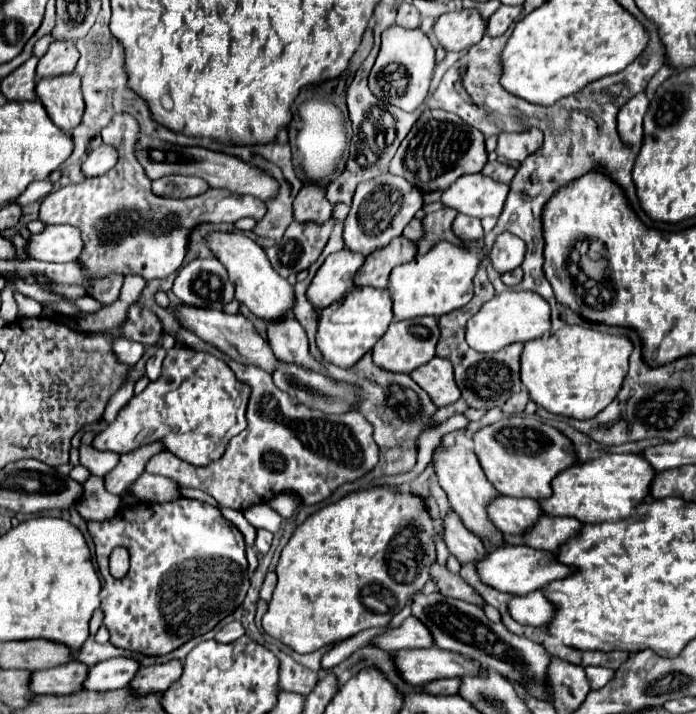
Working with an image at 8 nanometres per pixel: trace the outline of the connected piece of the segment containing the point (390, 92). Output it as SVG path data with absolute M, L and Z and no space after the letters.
M392 25L382 33L382 47L370 71L368 87L378 99L396 105L402 111L414 111L428 95L434 67L434 45L430 43L428 35L420 29L404 29Z

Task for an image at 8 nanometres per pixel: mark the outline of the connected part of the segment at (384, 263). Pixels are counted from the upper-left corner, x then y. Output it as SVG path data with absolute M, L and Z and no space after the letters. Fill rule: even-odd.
M396 237L388 247L378 249L376 253L366 257L364 265L354 275L354 285L386 289L390 271L400 263L412 261L414 257L416 257L416 243L408 241L406 237Z

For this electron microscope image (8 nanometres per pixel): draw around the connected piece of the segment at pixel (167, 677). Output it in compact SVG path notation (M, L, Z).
M170 659L166 663L156 663L150 667L142 667L136 679L130 683L136 695L166 691L174 681L182 677L184 663L180 659Z

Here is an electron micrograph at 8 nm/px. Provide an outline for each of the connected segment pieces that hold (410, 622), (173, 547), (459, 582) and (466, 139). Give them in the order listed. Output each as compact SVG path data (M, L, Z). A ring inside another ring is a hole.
M408 617L398 629L390 629L372 641L386 651L434 647L434 637L418 617Z
M184 497L184 499L176 499L172 503L166 503L166 505L138 503L136 507L122 507L116 515L120 515L120 517L114 517L114 519L104 521L104 523L92 523L92 521L88 523L88 529L90 529L94 545L96 545L98 569L100 569L100 575L104 579L104 585L102 585L102 591L100 591L102 609L104 609L104 625L108 627L110 641L114 645L130 649L130 651L140 651L140 653L146 653L146 655L168 655L170 651L178 649L186 641L212 631L224 617L228 617L230 613L234 613L236 607L242 605L242 601L246 597L246 591L248 591L248 561L246 561L244 535L238 531L236 525L232 525L228 519L224 519L224 515L216 507L212 507L208 503L202 503L202 501L196 501L196 499L186 499ZM118 545L124 545L130 551L130 569L128 569L128 573L122 579L114 579L110 575L110 571L108 571L108 557L110 557L112 549L118 547Z
M434 563L430 575L436 579L438 589L442 591L442 595L448 595L448 597L454 597L454 599L462 599L462 601L474 603L478 607L486 605L484 599L474 591L474 587L470 587L460 575L450 573L446 567L440 567L438 563Z
M426 109L414 123L410 133L400 143L394 159L390 161L390 173L404 177L408 183L424 193L444 191L458 177L482 171L486 163L484 135L464 123L458 115L442 109Z

